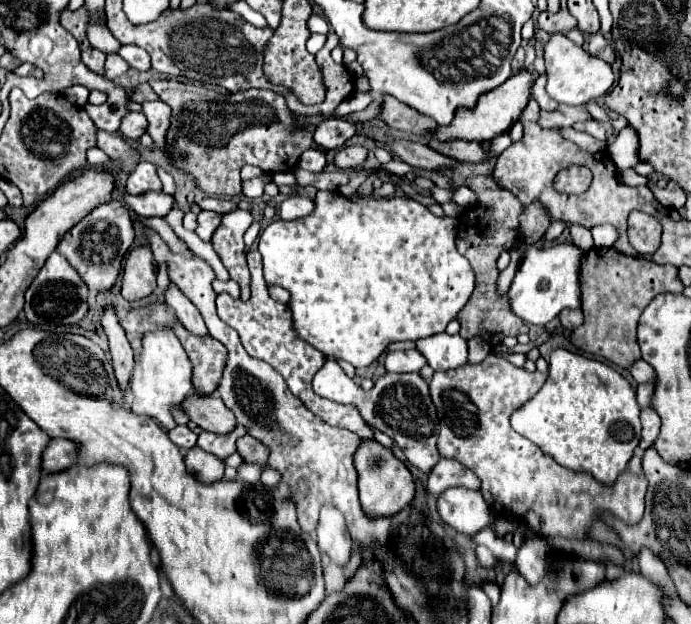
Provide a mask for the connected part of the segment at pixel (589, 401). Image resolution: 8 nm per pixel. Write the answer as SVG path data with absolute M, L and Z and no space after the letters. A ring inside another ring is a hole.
M555 349L551 353L549 379L535 397L531 397L525 405L517 407L511 413L511 427L523 437L531 439L537 447L541 447L545 455L551 455L559 465L573 471L591 473L603 485L613 485L617 477L627 469L627 463L641 439L639 405L629 381L611 365L575 355L567 349Z

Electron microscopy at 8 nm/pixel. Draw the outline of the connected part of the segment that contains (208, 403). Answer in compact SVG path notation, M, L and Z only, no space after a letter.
M191 395L191 397L187 397L187 401L183 405L183 411L201 429L211 431L215 435L229 435L237 425L237 419L233 417L233 411L225 409L225 403L217 395L211 395L211 397Z

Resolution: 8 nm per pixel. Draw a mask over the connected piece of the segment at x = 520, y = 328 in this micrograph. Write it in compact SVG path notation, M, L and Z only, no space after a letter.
M483 175L473 177L467 179L467 185L477 193L479 203L477 209L473 207L459 217L461 231L457 233L457 251L471 263L475 271L475 291L467 301L467 305L457 315L457 321L461 323L459 335L465 339L481 335L489 345L499 345L507 335L517 337L521 333L527 333L527 325L519 317L515 317L513 311L509 309L507 295L497 293L497 277L499 277L497 257L501 251L509 251L521 241L517 231L519 229L517 215L521 213L523 205L517 201L517 197L513 197L513 193L501 191L495 185L493 177L483 177Z

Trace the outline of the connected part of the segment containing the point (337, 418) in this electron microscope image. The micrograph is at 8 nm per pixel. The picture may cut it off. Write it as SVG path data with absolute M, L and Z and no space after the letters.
M253 247L247 253L247 261L249 261L249 271L251 271L251 297L249 297L249 301L235 301L227 293L217 295L219 317L239 333L241 343L251 357L267 361L285 379L291 393L295 397L301 397L301 401L307 405L309 411L313 411L317 417L321 417L325 423L329 423L333 427L349 429L349 431L357 433L361 439L373 439L373 431L367 427L367 423L363 421L359 411L353 409L353 405L339 405L335 401L327 401L313 393L311 379L319 371L319 367L323 367L325 355L321 351L313 349L307 341L301 341L301 337L297 337L297 331L293 329L293 317L291 317L287 305L277 303L269 297L269 289L263 279L263 271L261 271L261 255L259 255L257 247Z

